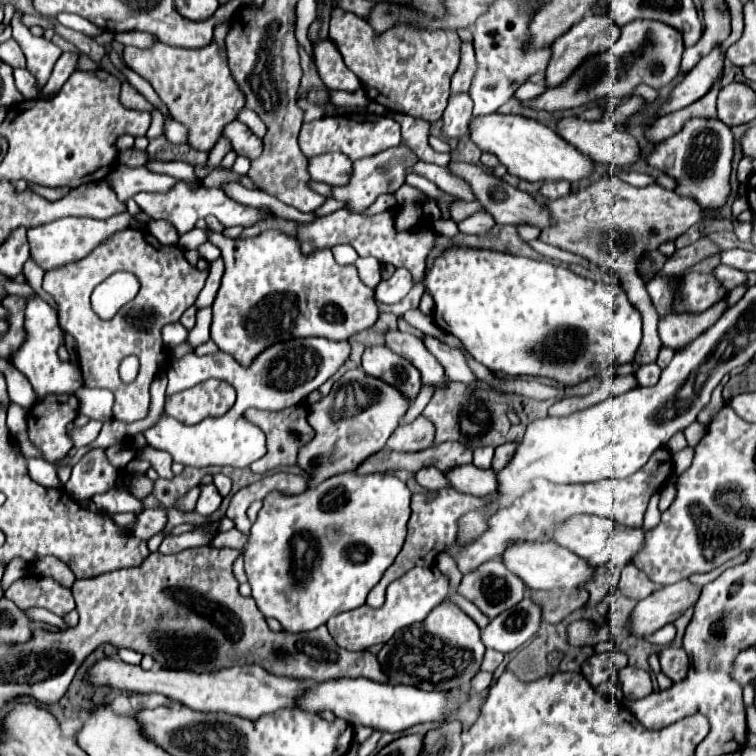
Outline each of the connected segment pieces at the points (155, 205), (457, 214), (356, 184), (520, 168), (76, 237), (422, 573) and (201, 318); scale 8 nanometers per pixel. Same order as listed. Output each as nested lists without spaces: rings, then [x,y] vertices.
[[[176,182],[174,188],[170,188],[168,192],[138,192],[134,196],[136,204],[154,220],[162,218],[162,220],[168,220],[176,226],[176,230],[180,234],[184,232],[190,232],[196,224],[196,220],[200,218],[206,218],[206,216],[216,216],[224,226],[242,226],[242,228],[250,228],[266,218],[270,218],[270,214],[258,210],[258,208],[248,208],[248,206],[242,206],[234,200],[230,200],[222,190],[218,188],[206,188],[206,186],[198,186],[198,188],[190,188],[190,184],[186,182]]]
[[[454,202],[452,206],[450,206],[450,214],[452,214],[452,220],[454,222],[460,222],[460,220],[464,220],[464,218],[468,218],[470,216],[470,206],[472,206],[472,202]]]
[[[400,144],[398,148],[388,148],[386,152],[380,152],[378,156],[356,160],[352,164],[350,182],[346,186],[332,186],[332,198],[338,200],[338,202],[342,202],[348,212],[362,212],[380,194],[390,194],[390,192],[398,190],[404,184],[406,168],[412,166],[416,160],[418,158],[414,156],[414,152],[410,152],[410,148],[406,148],[406,144]]]
[[[484,114],[484,116],[472,116],[470,124],[470,138],[472,142],[482,150],[494,154],[500,164],[508,168],[510,174],[528,180],[528,182],[550,182],[550,180],[580,180],[586,178],[592,172],[592,160],[586,158],[582,152],[578,152],[572,144],[562,140],[554,130],[548,126],[518,116],[518,114]]]
[[[116,214],[110,216],[108,220],[94,220],[94,218],[74,218],[66,216],[50,224],[42,224],[38,228],[28,230],[28,242],[30,242],[30,258],[42,268],[58,268],[70,262],[78,262],[84,256],[88,256],[100,242],[104,242],[108,236],[112,236],[118,230],[128,228],[128,220],[131,220],[130,214]]]
[[[438,566],[412,568],[410,572],[406,572],[406,576],[400,576],[398,580],[390,582],[390,586],[386,588],[386,600],[380,608],[370,608],[368,604],[364,604],[354,610],[332,616],[326,626],[330,630],[330,636],[340,648],[346,648],[350,652],[368,650],[374,644],[386,644],[396,630],[410,626],[414,622],[422,622],[428,616],[428,612],[434,606],[438,606],[448,594],[450,594],[450,580],[446,574],[438,570]]]
[[[210,308],[198,310],[196,326],[188,332],[186,344],[190,344],[192,348],[198,348],[200,344],[208,342],[208,340],[210,340],[210,322],[212,322],[212,312],[210,312]]]

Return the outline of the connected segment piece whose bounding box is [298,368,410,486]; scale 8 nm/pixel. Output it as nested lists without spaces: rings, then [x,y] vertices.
[[[362,368],[348,370],[334,382],[326,398],[308,408],[308,422],[316,430],[316,438],[298,450],[298,466],[308,474],[310,486],[334,474],[352,472],[366,456],[382,450],[408,408],[408,400],[396,388],[366,376]]]

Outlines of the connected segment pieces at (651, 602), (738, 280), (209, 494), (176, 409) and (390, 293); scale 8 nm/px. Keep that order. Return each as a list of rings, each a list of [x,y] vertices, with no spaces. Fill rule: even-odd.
[[[680,580],[670,586],[662,586],[644,600],[640,600],[628,622],[628,630],[642,638],[658,628],[674,622],[688,608],[692,608],[700,596],[702,588],[694,586],[690,580]]]
[[[720,264],[714,270],[714,274],[718,274],[718,280],[722,280],[722,284],[724,284],[726,290],[732,290],[734,286],[740,286],[740,284],[746,284],[748,282],[748,274],[746,272],[736,270],[732,266],[724,266],[724,264]]]
[[[198,484],[198,488],[200,488],[200,498],[196,504],[196,512],[202,516],[210,516],[214,510],[218,510],[222,496],[218,494],[214,484]]]
[[[208,380],[166,398],[164,410],[182,424],[196,424],[208,416],[226,414],[234,406],[234,400],[236,392],[230,384],[222,380]]]
[[[396,270],[394,276],[390,280],[382,280],[374,292],[376,292],[376,298],[380,302],[394,304],[402,296],[406,296],[408,288],[412,288],[412,286],[414,286],[414,280],[412,280],[410,272],[408,270]]]

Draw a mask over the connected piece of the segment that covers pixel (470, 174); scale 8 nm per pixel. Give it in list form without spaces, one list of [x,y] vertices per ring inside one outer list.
[[[450,162],[446,166],[450,170],[450,174],[462,178],[468,182],[470,190],[474,192],[476,202],[482,204],[482,208],[486,212],[490,212],[496,220],[496,224],[522,224],[522,222],[530,222],[530,224],[538,224],[538,228],[544,228],[546,224],[550,224],[550,212],[548,208],[542,208],[536,200],[532,200],[526,192],[506,184],[502,178],[496,178],[492,174],[488,174],[482,166],[474,166],[474,164],[466,164],[466,162]]]

